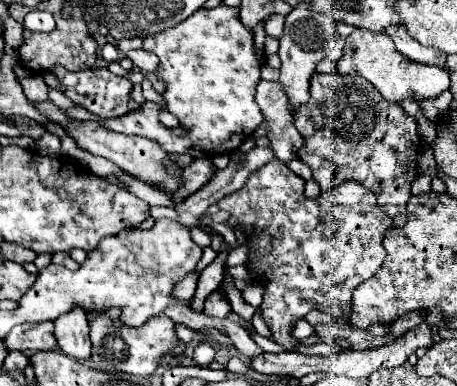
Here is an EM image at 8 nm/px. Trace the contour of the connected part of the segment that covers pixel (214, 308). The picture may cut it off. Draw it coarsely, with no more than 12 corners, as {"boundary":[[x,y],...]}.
{"boundary":[[220,290],[204,302],[204,314],[228,318],[230,302]]}

